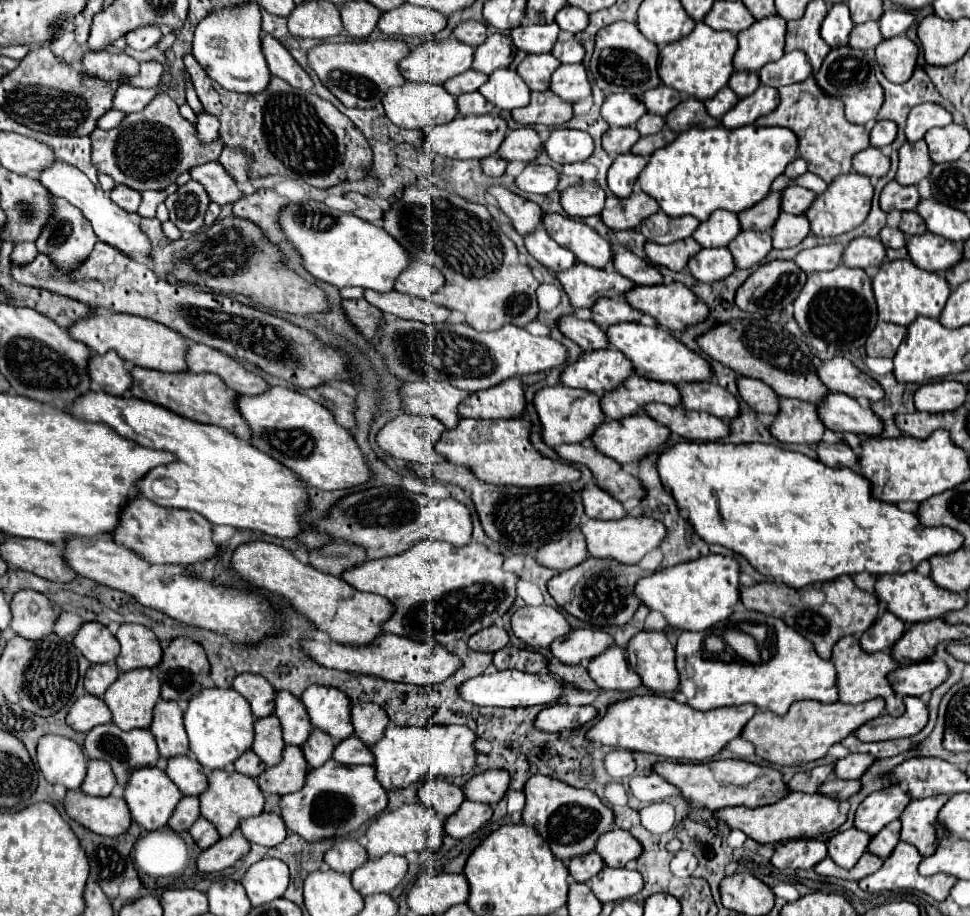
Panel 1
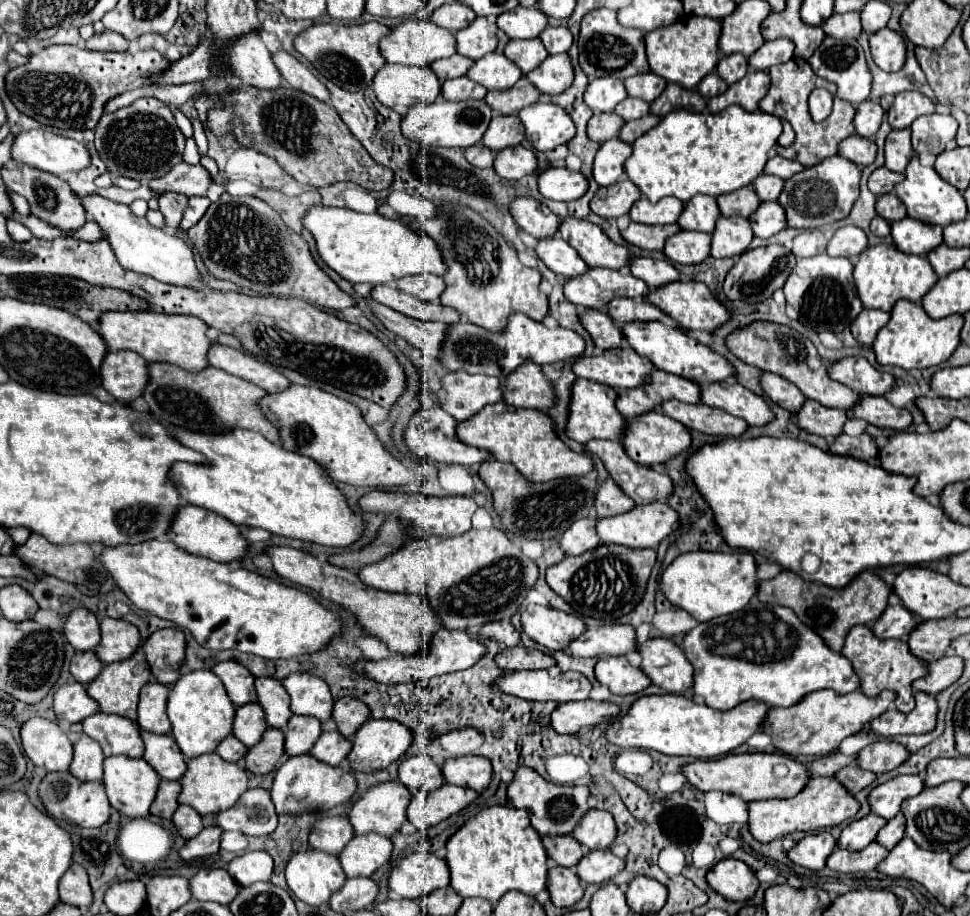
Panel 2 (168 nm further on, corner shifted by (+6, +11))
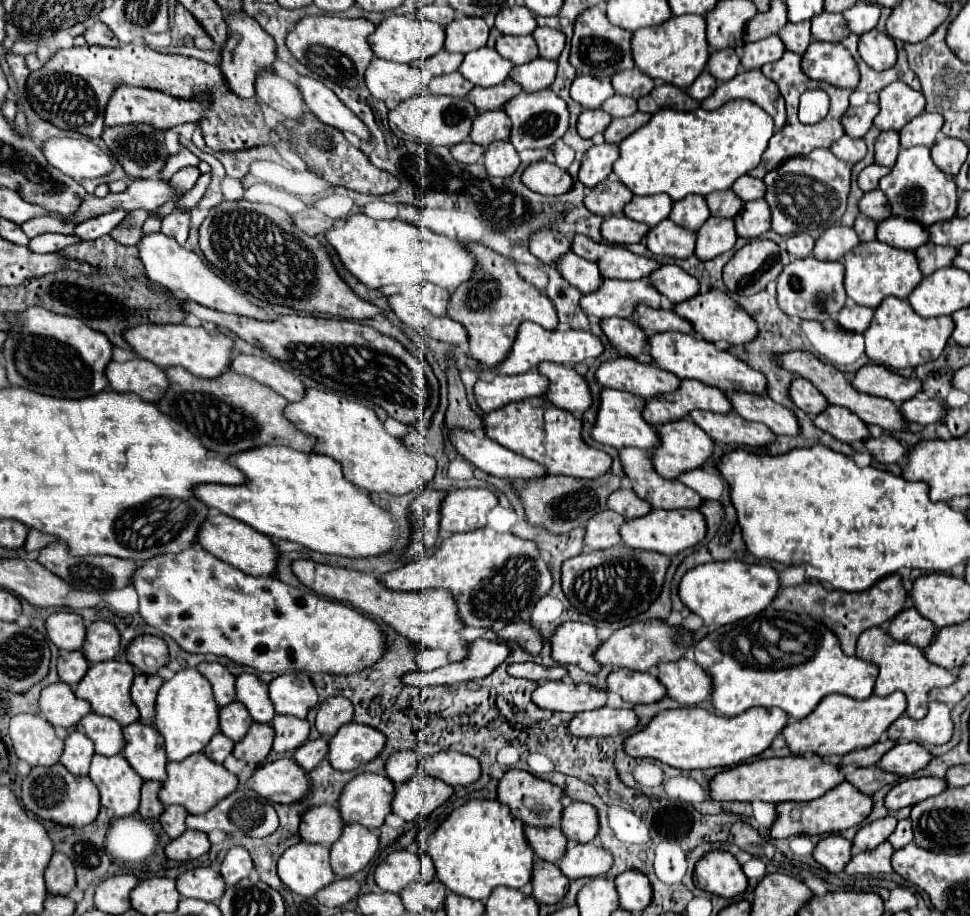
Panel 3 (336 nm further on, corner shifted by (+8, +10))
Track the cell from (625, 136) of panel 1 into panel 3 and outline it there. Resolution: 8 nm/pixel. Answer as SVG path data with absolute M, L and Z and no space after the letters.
M596 108L596 110L582 110L576 128L578 128L578 134L582 138L592 138L594 134L604 132L610 122L612 122L610 114L606 114L600 108Z

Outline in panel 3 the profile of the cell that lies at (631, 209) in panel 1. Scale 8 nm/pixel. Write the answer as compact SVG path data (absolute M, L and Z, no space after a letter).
M606 178L604 182L596 184L590 190L590 194L584 198L584 206L592 214L598 214L598 216L606 218L606 216L620 214L624 210L624 206L630 202L632 196L634 194L622 182Z

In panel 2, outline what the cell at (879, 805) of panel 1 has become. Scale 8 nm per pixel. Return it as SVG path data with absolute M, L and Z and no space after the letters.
M898 775L882 785L876 785L868 795L870 813L892 819L898 811L904 799L918 795L924 789L924 781L918 775Z

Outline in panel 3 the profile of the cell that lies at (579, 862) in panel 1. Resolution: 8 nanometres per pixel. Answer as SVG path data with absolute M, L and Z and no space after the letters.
M524 826L526 840L530 842L530 848L536 852L538 858L546 862L558 862L566 850L566 836L562 834L560 828L534 828L534 826Z

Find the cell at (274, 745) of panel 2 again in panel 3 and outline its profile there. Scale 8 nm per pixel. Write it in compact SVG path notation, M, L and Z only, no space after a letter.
M254 722L246 736L234 744L232 754L244 762L250 764L260 764L266 760L268 752L272 750L274 742L274 730L270 724L258 724Z

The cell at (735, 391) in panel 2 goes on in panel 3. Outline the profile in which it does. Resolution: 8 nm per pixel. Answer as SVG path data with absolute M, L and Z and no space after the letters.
M728 394L728 398L742 418L766 424L776 436L798 436L800 424L794 412L776 404L772 398L758 394Z

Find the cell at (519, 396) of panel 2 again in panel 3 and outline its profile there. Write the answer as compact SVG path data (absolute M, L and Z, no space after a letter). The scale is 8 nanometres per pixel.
M542 362L538 370L548 376L550 388L546 398L568 412L586 412L592 406L592 392L582 374L578 374L574 368L568 368L564 364L550 364Z

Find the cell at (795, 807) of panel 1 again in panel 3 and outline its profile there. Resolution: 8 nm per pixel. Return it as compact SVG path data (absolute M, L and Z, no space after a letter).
M842 782L840 786L836 786L834 790L826 792L822 798L810 800L810 802L782 802L776 804L778 810L778 820L774 822L774 826L770 828L772 838L790 838L790 836L822 836L822 834L836 834L836 832L844 832L848 828L854 828L858 824L862 824L868 814L872 812L872 798L862 794L860 790L856 790L850 782Z

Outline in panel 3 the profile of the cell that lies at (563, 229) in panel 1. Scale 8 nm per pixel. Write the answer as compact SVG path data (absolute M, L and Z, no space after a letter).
M574 236L572 252L596 262L600 266L600 272L606 278L614 280L642 280L660 268L660 262L656 262L654 258L632 254L622 246L594 242L586 236Z

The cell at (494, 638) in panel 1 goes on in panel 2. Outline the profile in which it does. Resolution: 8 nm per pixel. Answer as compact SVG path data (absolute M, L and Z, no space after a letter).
M494 621L494 623L482 625L478 635L486 637L486 639L494 639L494 641L498 641L502 645L508 645L508 647L520 643L520 633L512 627L510 621Z

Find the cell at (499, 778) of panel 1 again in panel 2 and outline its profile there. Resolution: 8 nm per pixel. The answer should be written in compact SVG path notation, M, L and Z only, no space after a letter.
M456 757L448 759L442 765L442 775L446 783L460 785L460 787L470 787L478 793L482 793L490 781L492 781L492 763L486 757Z

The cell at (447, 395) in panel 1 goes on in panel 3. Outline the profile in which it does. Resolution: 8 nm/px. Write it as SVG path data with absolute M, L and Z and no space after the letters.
M530 370L518 376L496 376L492 382L478 380L474 386L476 402L484 412L498 410L510 402L520 402L532 396L542 396L548 392L548 378L538 374L538 370Z

